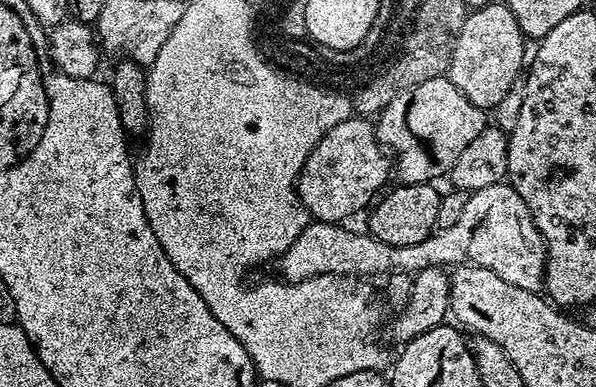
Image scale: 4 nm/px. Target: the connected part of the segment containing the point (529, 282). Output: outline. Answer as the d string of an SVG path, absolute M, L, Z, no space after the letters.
M500 181L469 195L462 215L453 226L440 228L414 246L396 247L375 239L371 234L348 230L345 225L311 221L302 234L278 258L279 275L289 283L321 275L351 275L368 278L370 274L403 272L417 274L432 266L472 263L493 270L498 278L540 292L544 285L548 250L537 224L522 196L511 183Z

